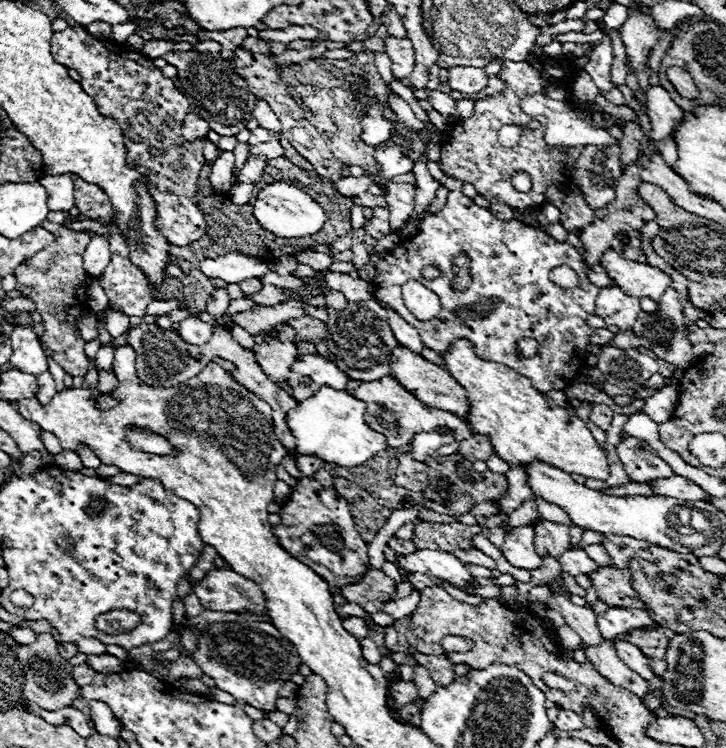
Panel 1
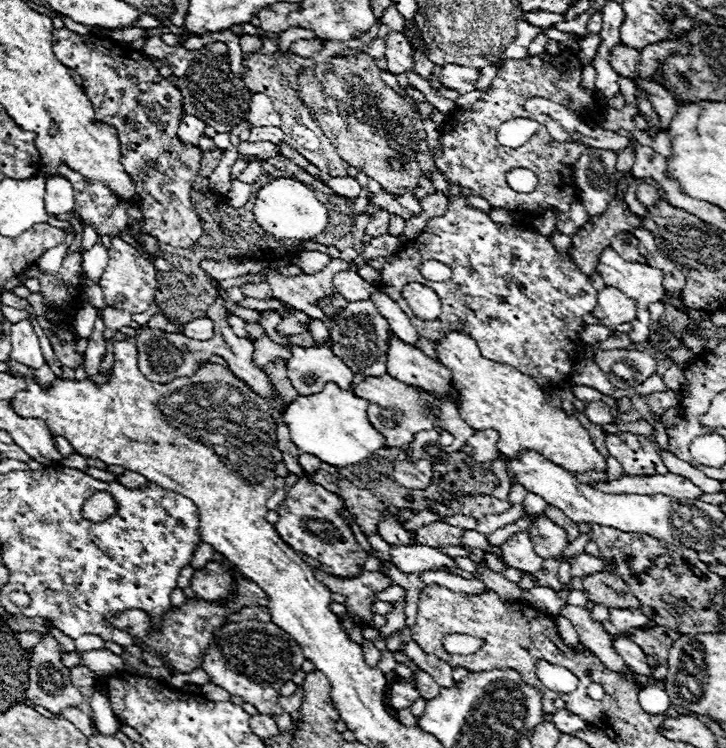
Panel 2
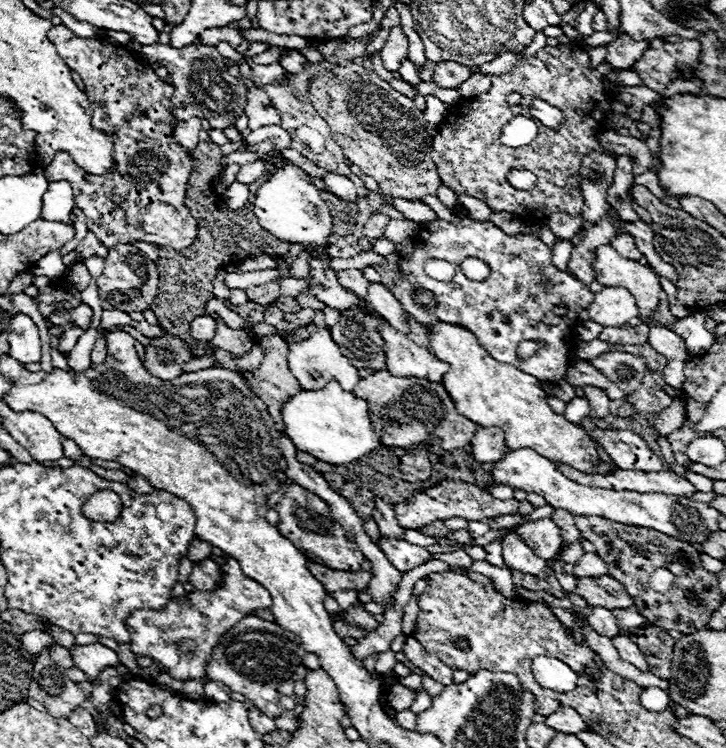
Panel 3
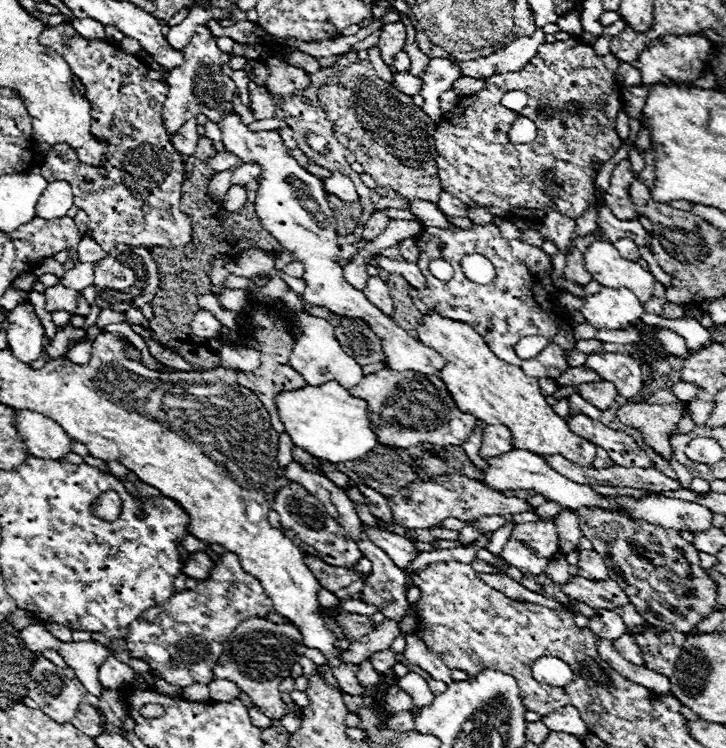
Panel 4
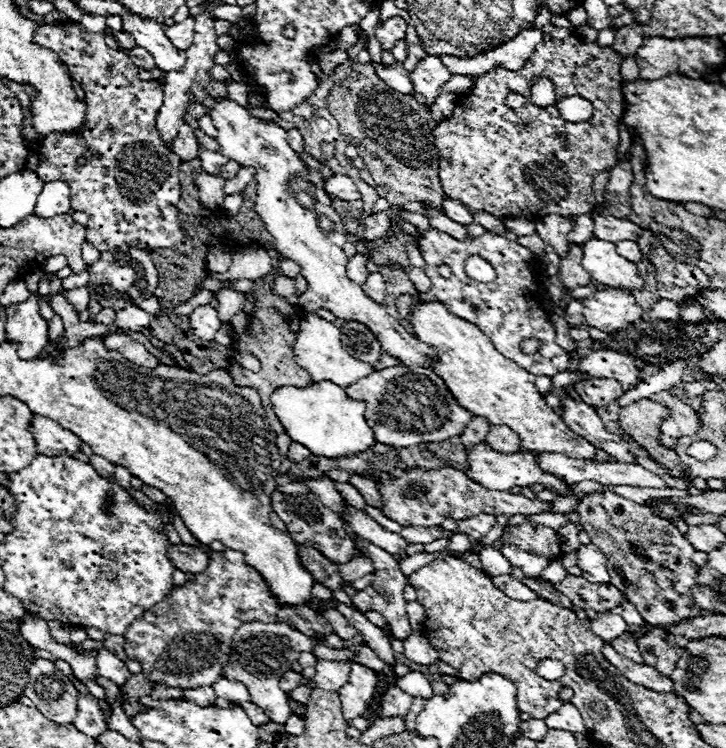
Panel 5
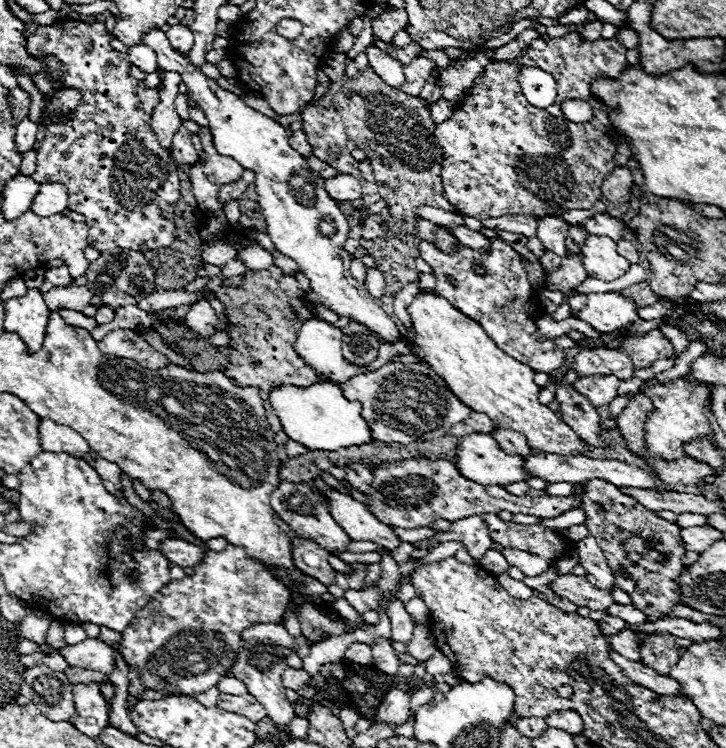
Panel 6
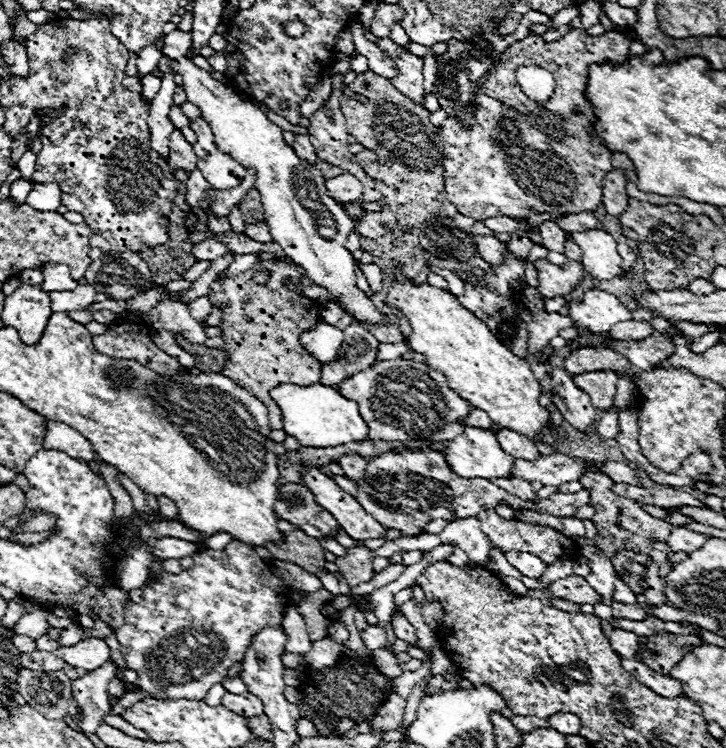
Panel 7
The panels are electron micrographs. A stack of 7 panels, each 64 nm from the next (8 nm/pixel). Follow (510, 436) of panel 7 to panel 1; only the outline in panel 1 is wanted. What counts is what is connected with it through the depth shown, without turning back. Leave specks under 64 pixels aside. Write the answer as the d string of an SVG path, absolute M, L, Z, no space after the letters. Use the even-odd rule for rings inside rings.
M474 434L474 436L470 436L468 440L460 442L458 454L464 456L466 460L470 460L470 462L476 462L476 460L486 460L486 458L490 458L490 456L494 454L494 448L492 448L488 436L484 436L484 434Z

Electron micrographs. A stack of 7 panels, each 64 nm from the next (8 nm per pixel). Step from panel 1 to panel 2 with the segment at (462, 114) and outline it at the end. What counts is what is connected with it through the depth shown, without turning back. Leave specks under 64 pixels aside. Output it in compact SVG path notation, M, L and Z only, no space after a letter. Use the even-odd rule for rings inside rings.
M474 90L462 96L460 95L455 101L457 108L462 111L470 109L473 106L473 104L481 98L483 93L483 91Z

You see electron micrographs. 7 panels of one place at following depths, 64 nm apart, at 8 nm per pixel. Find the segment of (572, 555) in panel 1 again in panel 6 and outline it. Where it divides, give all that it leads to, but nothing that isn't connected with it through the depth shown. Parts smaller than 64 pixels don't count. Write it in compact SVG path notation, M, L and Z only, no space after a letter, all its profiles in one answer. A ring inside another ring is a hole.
M592 536L580 540L580 544L576 544L576 552L578 552L578 558L580 558L580 564L584 566L584 570L588 572L586 574L586 580L590 584L594 584L596 588L612 588L614 586L614 576L612 576L612 570L610 566L606 564L606 558L604 558L604 552L598 548L596 540Z

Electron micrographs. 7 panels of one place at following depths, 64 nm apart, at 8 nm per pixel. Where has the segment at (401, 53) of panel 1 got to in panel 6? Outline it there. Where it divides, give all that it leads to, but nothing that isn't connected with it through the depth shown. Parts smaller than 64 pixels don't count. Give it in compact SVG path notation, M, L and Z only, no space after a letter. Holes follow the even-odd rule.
M394 8L390 12L382 12L374 22L372 22L372 30L374 30L374 36L382 42L392 42L392 38L396 36L398 30L406 30L408 26L408 16L406 16L406 10L400 10L400 8Z

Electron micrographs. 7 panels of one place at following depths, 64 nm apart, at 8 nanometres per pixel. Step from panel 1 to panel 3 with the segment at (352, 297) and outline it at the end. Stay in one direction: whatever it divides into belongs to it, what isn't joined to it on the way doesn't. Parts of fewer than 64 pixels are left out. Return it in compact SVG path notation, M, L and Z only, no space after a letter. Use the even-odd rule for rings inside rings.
M342 270L338 272L338 282L342 288L348 288L352 294L366 298L368 296L368 280L362 276L360 270Z

